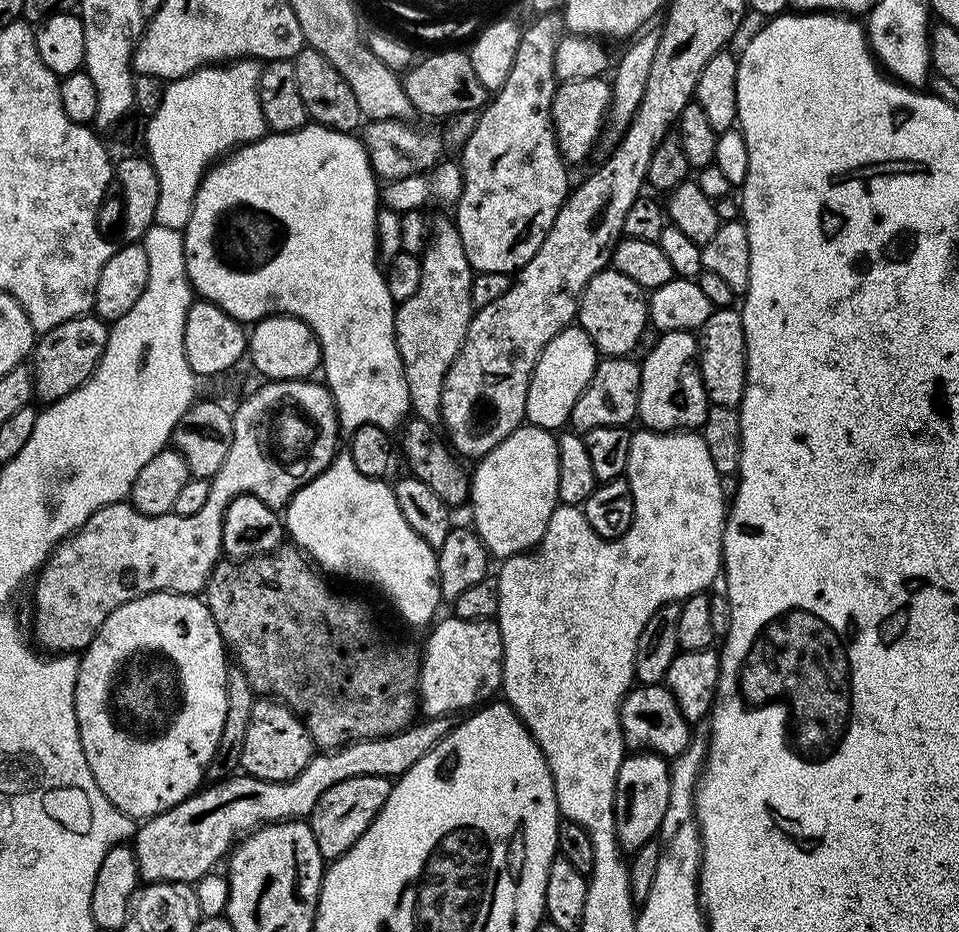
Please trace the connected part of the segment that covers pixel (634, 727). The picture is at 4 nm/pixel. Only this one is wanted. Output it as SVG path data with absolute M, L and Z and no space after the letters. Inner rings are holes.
M637 683L629 688L620 704L620 725L624 743L629 749L657 752L665 758L675 758L682 754L694 735L693 725L682 718L682 710L678 710L678 702L674 702L674 696L665 683Z

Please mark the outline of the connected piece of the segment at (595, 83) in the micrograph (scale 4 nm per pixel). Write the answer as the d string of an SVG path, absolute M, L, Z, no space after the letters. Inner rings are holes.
M599 75L561 80L557 83L552 103L552 125L556 135L556 145L565 164L575 166L591 154L596 139L605 131L611 101L612 85Z

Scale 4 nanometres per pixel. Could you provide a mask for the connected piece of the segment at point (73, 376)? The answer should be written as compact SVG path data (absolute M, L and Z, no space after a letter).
M95 314L79 316L54 330L43 333L34 345L34 371L36 373L36 396L44 402L61 400L66 394L78 390L100 365L106 350L109 325Z

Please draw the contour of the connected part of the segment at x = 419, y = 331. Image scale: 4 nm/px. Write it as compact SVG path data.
M440 216L430 224L428 245L420 256L422 282L418 282L418 294L406 298L396 309L396 345L404 363L404 377L410 394L410 408L423 420L441 419L442 386L446 374L460 353L468 327L474 315L470 286L473 270L462 250L462 238L458 238L455 219Z

